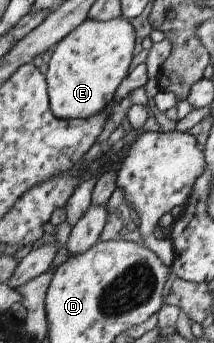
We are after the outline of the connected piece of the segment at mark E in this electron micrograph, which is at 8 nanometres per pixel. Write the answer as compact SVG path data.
M123 16L108 22L87 19L72 30L53 48L45 75L50 112L56 119L71 121L91 118L106 110L112 98L116 98L118 86L128 76L137 44L136 32Z

